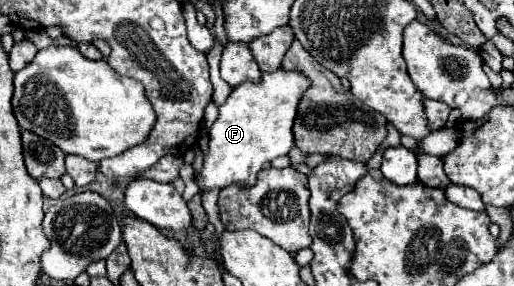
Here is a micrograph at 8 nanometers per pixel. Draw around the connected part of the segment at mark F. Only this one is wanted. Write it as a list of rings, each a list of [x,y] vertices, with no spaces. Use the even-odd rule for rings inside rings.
[[[278,71],[262,73],[260,83],[242,83],[232,89],[226,103],[220,107],[220,115],[210,129],[210,147],[204,159],[204,167],[196,173],[200,189],[224,189],[228,185],[254,185],[256,173],[270,165],[272,159],[288,155],[294,147],[292,125],[298,113],[298,103],[304,91],[310,87],[310,79],[302,71]]]

